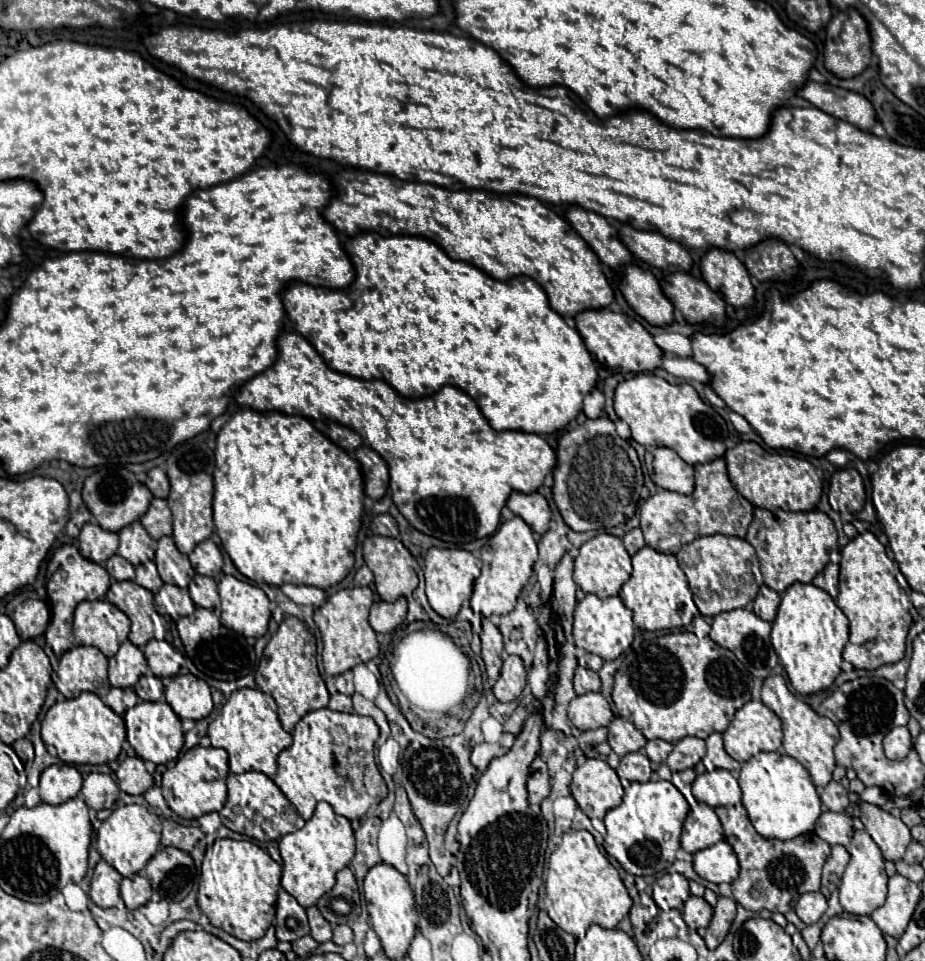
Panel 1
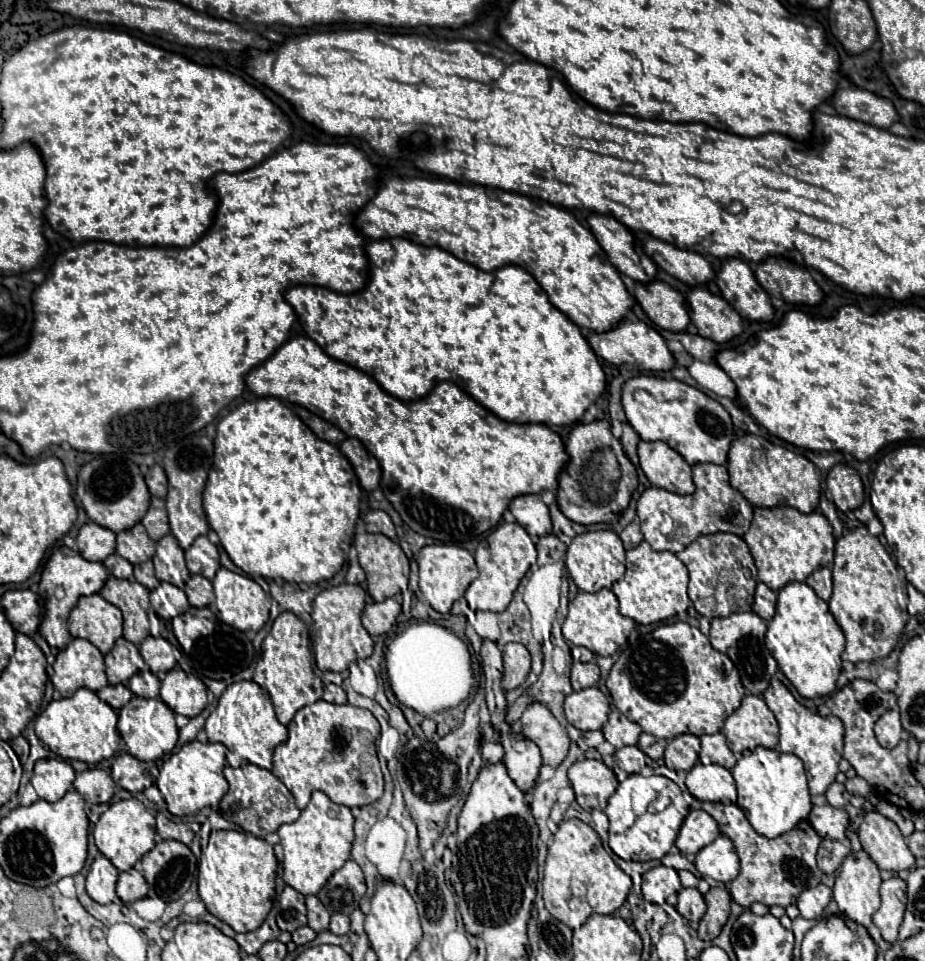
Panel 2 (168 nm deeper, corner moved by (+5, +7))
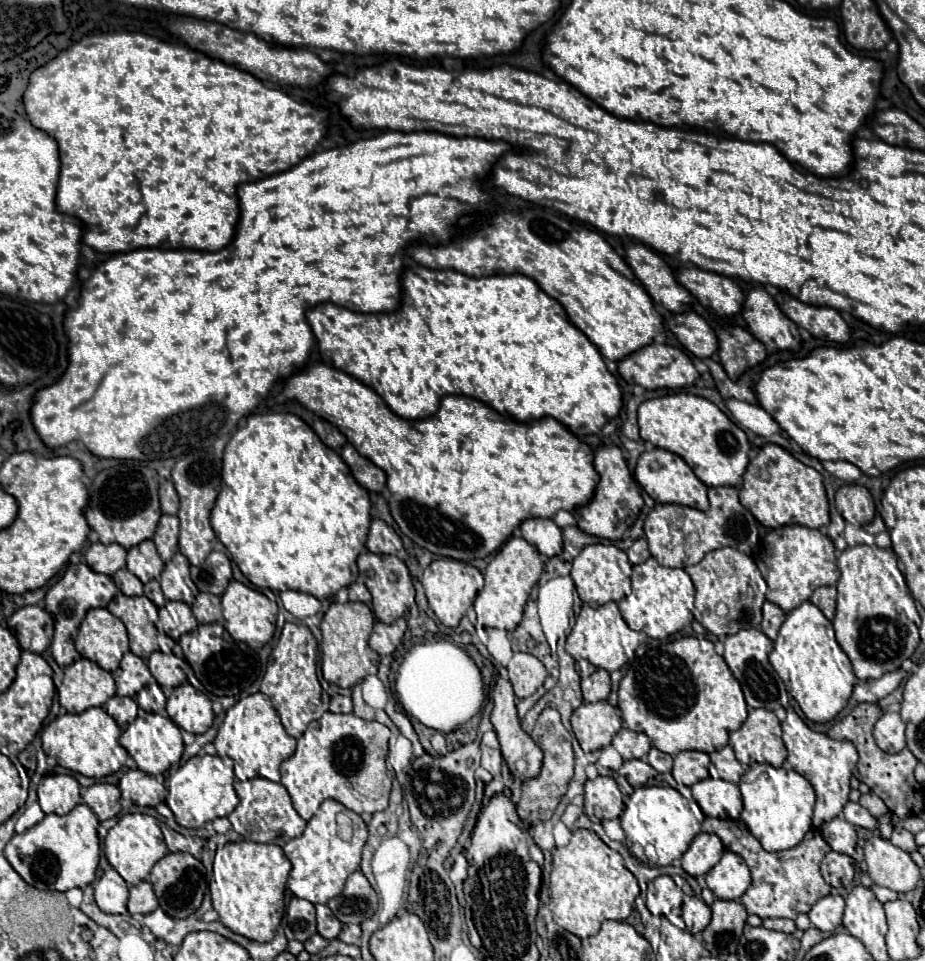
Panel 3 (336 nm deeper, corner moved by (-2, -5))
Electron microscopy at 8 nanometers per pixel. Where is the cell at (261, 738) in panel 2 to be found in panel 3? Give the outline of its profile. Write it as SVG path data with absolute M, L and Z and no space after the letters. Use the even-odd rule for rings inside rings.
M258 692L236 702L226 712L224 722L218 728L214 746L218 750L218 756L228 756L234 760L234 774L238 780L250 780L260 776L272 782L280 782L280 764L294 754L296 740L286 734L270 698Z

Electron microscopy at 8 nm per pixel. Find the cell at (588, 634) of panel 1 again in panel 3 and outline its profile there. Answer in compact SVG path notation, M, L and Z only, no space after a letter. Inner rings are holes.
M608 602L608 604L602 604L602 606L594 606L594 608L584 604L578 618L576 618L572 632L568 634L566 652L570 656L574 656L576 660L584 658L598 668L614 672L627 663L628 654L626 654L626 650L635 650L636 652L640 643L641 633L628 628L628 624L620 616L616 602Z

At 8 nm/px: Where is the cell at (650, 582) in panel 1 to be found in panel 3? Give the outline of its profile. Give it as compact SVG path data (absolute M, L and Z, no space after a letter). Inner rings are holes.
M648 558L646 562L633 566L631 593L618 602L622 618L632 630L644 632L650 638L660 640L694 622L690 606L694 606L694 584L690 576L682 568L660 566L654 558Z

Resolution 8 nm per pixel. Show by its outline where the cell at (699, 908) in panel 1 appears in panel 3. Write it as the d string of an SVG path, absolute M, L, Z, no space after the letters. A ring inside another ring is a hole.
M690 896L682 904L682 920L686 922L688 932L698 934L708 926L708 922L712 920L712 914L710 914L710 908L704 904L702 898Z

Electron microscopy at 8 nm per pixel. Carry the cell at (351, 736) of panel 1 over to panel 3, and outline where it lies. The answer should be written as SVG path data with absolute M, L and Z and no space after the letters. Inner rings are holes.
M324 712L320 720L310 722L306 732L298 738L296 752L290 758L286 758L280 766L282 784L286 786L296 812L304 820L310 820L316 814L318 806L328 798L344 804L348 810L356 814L364 814L364 812L374 814L374 812L386 810L388 796L390 796L390 784L392 784L386 764L384 764L386 754L388 754L388 738L390 738L390 730L384 724L362 720L356 714Z

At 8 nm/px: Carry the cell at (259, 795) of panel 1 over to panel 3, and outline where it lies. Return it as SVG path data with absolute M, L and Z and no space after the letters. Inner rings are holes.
M252 778L246 782L236 782L234 790L240 798L240 804L230 812L228 820L232 828L244 838L260 844L276 844L284 846L288 840L300 836L306 828L306 822L300 818L300 814L294 810L292 800L288 796L288 790L282 784L270 782L266 778Z

